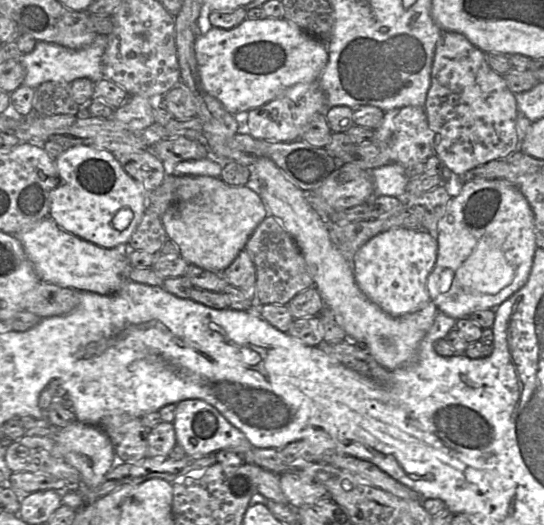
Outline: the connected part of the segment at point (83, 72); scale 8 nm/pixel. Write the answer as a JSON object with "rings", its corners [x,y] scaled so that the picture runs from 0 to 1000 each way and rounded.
{"rings":[[[178,65],[164,88],[136,95],[105,84],[70,78],[63,93],[40,105],[37,120],[46,131],[44,164],[66,170],[81,156],[131,158],[143,149],[162,149],[173,158],[189,149],[188,107],[199,82],[199,67]]]}

